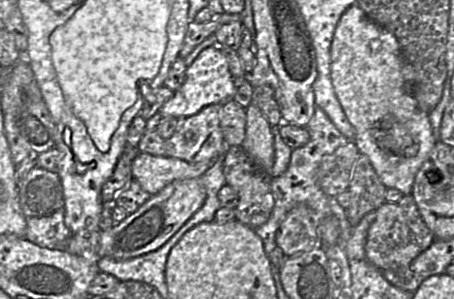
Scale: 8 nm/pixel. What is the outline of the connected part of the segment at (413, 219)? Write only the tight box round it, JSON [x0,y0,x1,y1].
[366,193,435,282]

